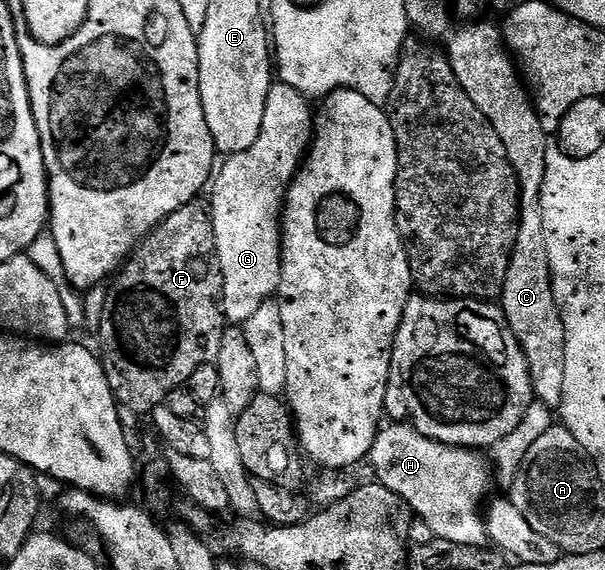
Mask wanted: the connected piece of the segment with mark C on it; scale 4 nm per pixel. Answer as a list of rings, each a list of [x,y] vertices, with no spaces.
[[[462,22],[458,29],[447,38],[444,51],[449,60],[460,86],[476,102],[480,114],[492,122],[496,134],[500,134],[500,142],[504,142],[504,150],[508,150],[508,159],[518,175],[518,190],[522,194],[522,207],[518,221],[518,233],[514,249],[510,255],[510,265],[506,274],[506,281],[502,287],[500,307],[508,318],[508,326],[512,334],[520,342],[524,350],[524,358],[528,362],[528,370],[532,378],[532,386],[537,403],[546,404],[551,410],[557,409],[564,398],[564,322],[560,318],[560,310],[556,306],[556,298],[550,281],[550,267],[548,266],[548,250],[544,242],[544,218],[542,217],[542,187],[544,186],[544,170],[546,169],[546,149],[548,147],[547,129],[543,128],[542,120],[538,117],[537,107],[528,95],[527,85],[512,59],[504,43],[504,32],[494,24],[478,24],[482,22]]]

